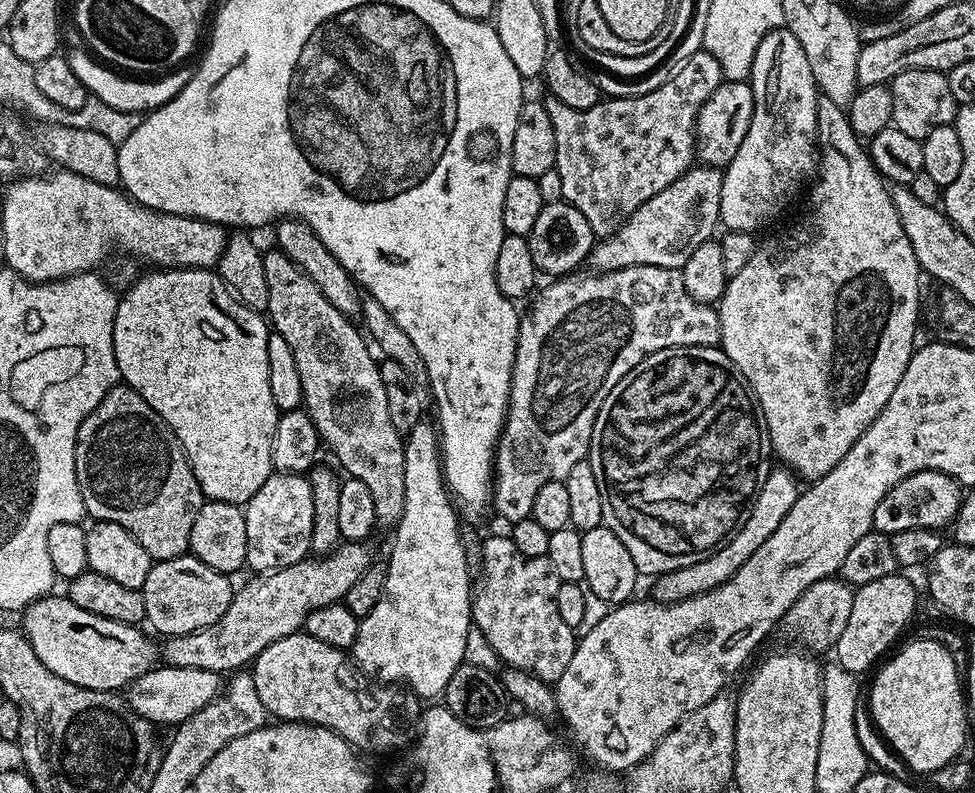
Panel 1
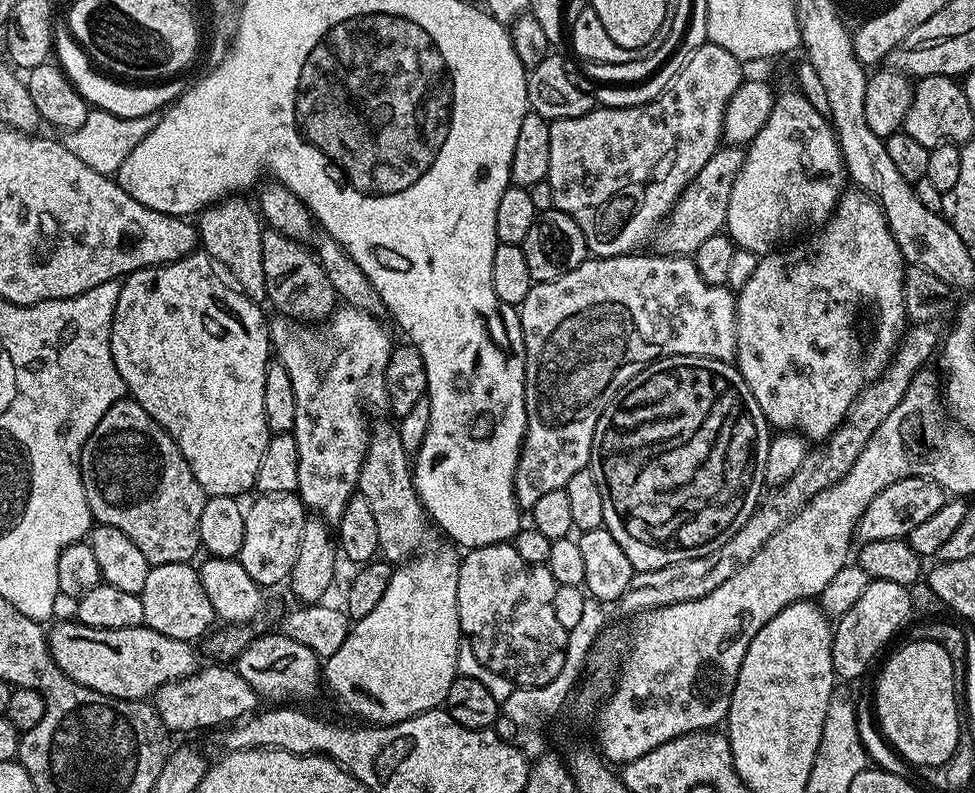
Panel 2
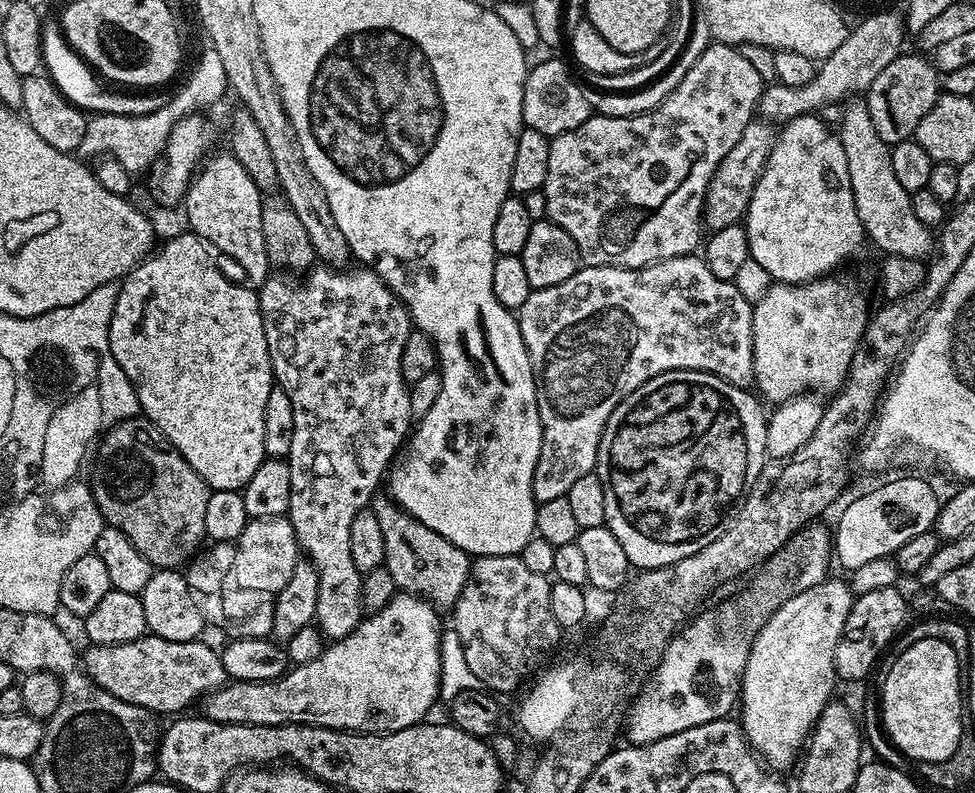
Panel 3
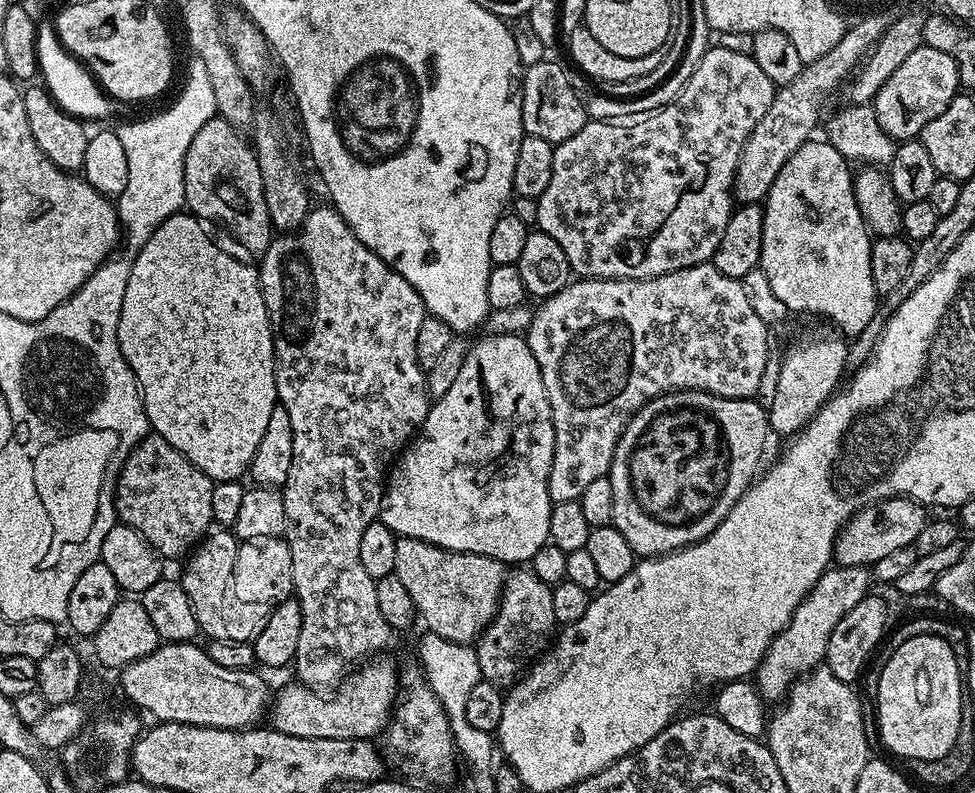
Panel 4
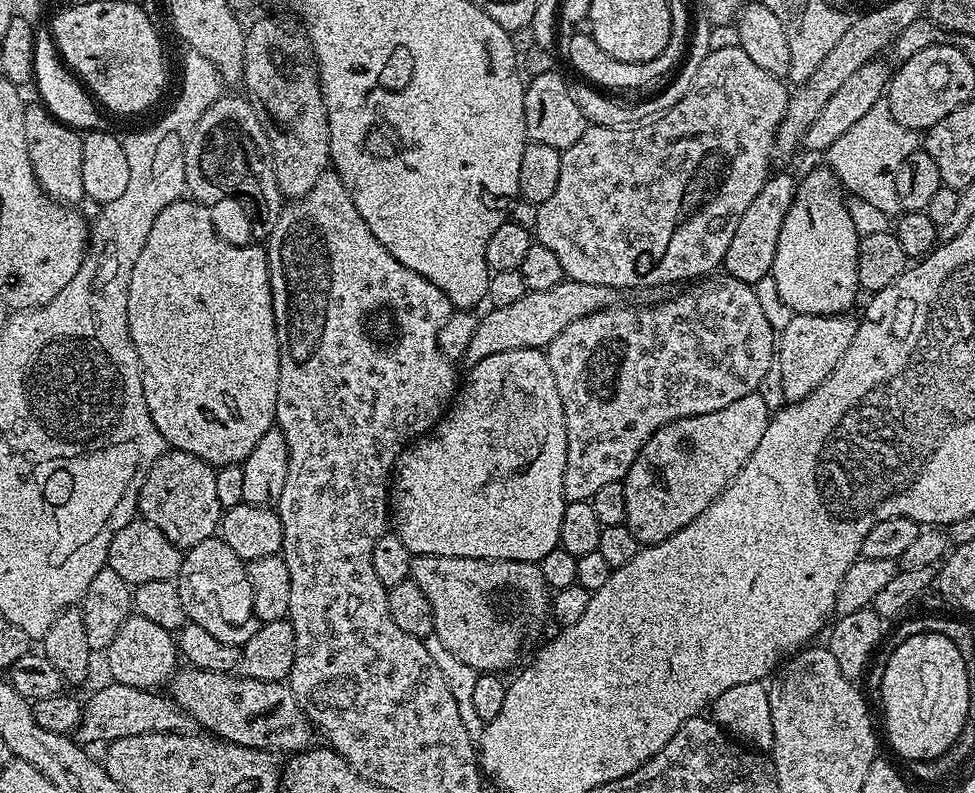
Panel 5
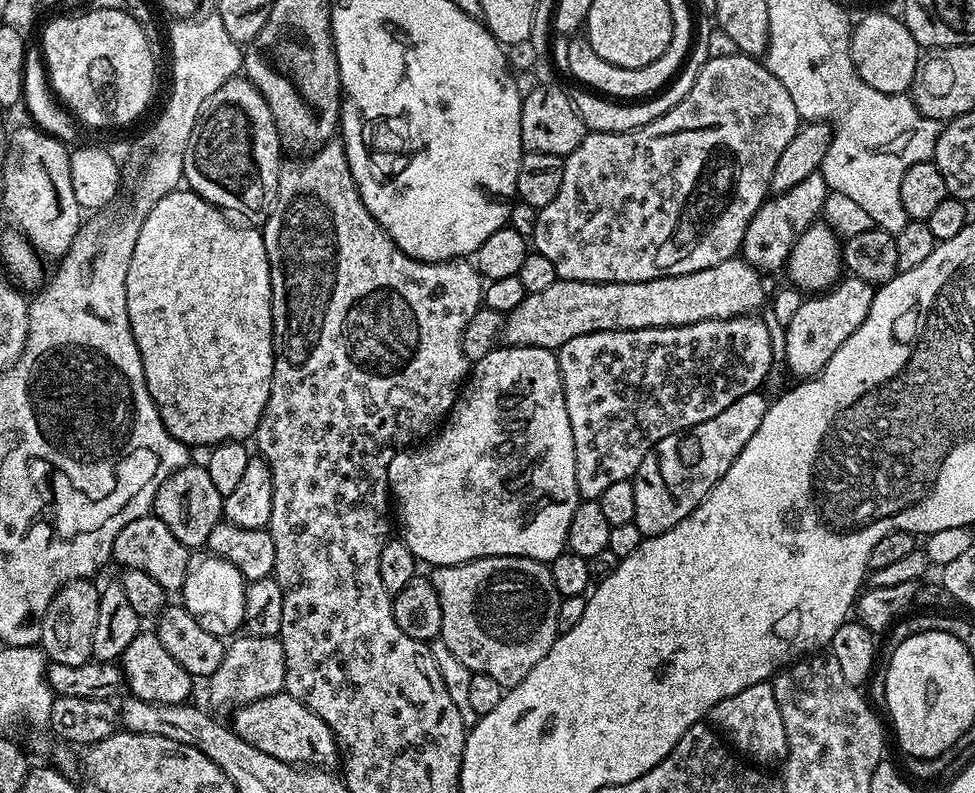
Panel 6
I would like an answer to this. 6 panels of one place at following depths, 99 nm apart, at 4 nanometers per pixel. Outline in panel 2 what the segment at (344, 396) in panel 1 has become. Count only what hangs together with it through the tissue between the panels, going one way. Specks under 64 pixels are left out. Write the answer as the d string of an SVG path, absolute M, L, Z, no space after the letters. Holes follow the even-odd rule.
M265 227L262 231L262 271L266 274L266 300L281 316L301 322L323 322L336 311L338 297L313 249L286 234ZM388 424L375 425L368 441L368 453L362 462L359 495L370 502L374 522L378 529L379 555L393 566L399 566L412 559L421 551L428 536L430 517L424 510L424 503L416 493L416 483L412 481L413 465L410 454L402 446L402 438L395 427Z

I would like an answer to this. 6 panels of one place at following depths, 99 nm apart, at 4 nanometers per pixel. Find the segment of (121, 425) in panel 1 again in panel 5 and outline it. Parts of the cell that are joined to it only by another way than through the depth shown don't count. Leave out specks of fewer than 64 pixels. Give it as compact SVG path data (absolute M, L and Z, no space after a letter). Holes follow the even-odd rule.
M165 451L147 469L140 488L139 515L146 522L158 526L158 530L162 530L162 534L166 534L166 538L181 550L217 535L222 509L218 502L216 474L213 465L194 454Z

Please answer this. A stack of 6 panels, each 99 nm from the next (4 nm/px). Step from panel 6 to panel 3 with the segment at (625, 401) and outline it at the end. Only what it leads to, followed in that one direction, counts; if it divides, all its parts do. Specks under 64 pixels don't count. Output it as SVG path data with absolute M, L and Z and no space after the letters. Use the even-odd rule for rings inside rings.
M699 255L679 256L669 260L660 260L645 268L615 268L614 266L598 266L589 268L582 266L566 282L558 282L558 286L534 288L532 293L522 302L518 310L520 333L532 363L532 373L536 379L536 393L538 394L538 414L542 418L542 450L538 454L538 466L534 466L534 482L532 493L537 504L551 502L553 498L567 496L570 486L578 482L586 474L590 474L596 467L598 446L602 442L602 430L610 418L612 411L638 386L642 386L650 378L670 370L702 370L722 378L739 388L751 389L756 383L754 378L754 334L752 333L752 303L742 294L738 294L735 283L731 280L714 278L710 274L710 266Z

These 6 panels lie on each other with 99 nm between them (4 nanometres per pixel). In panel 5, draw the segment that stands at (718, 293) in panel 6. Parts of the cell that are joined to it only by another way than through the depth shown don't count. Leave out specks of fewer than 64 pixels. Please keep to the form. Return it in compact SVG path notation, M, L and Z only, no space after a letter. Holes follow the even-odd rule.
M564 279L558 286L550 286L550 290L525 292L518 302L501 308L489 307L485 316L481 315L476 322L476 329L466 346L462 360L471 366L482 362L490 354L502 354L510 350L523 348L547 349L548 343L570 322L595 312L597 308L611 305L614 300L613 289L606 286L594 286L590 282L574 282Z

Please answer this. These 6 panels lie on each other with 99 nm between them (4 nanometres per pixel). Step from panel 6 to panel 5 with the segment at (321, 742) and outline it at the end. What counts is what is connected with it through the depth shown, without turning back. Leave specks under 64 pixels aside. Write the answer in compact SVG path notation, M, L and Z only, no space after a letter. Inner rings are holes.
M184 666L172 673L170 677L171 688L171 700L181 710L190 714L205 733L229 744L237 744L243 748L258 748L262 752L273 754L307 752L309 748L313 747L314 725L308 716L300 711L298 702L287 683L278 680L255 680L232 672L211 672L210 670Z

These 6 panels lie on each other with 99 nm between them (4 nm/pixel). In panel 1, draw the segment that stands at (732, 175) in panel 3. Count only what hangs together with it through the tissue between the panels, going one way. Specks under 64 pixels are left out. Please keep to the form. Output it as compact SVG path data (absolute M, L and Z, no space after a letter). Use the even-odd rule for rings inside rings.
M693 166L670 182L666 190L658 190L654 198L642 202L628 221L614 233L597 239L592 245L591 267L598 272L613 272L630 266L658 266L681 269L702 242L717 235L720 224L723 171L707 166Z

